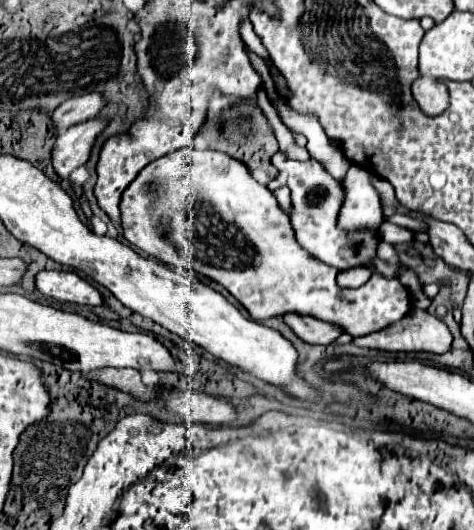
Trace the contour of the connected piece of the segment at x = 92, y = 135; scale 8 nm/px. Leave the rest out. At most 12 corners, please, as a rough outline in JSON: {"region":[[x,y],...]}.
{"region":[[89,119],[57,137],[53,167],[67,179],[89,161],[109,121]]}

